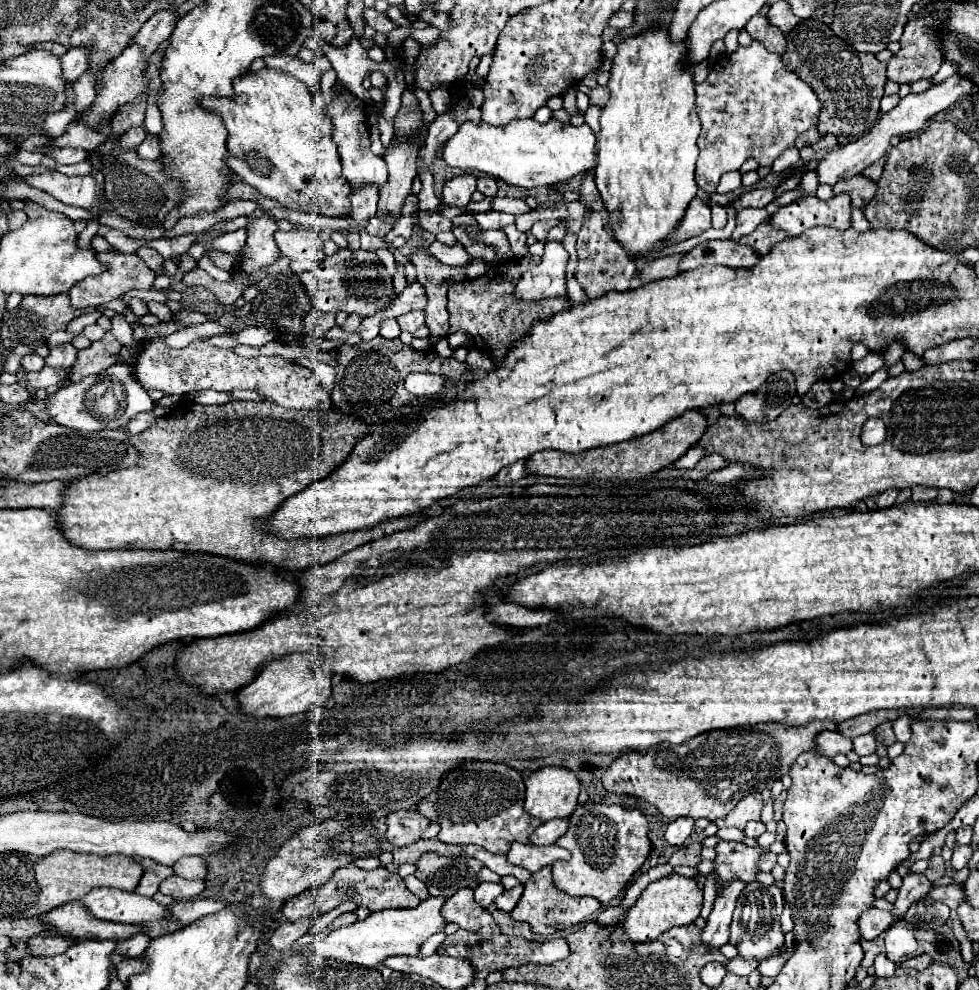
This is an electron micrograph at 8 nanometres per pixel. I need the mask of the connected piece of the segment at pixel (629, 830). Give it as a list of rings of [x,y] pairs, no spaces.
[[[587,800],[585,804],[577,804],[575,812],[569,816],[569,830],[563,838],[557,840],[557,846],[567,848],[573,856],[571,860],[557,860],[553,862],[553,882],[559,890],[565,890],[571,896],[593,896],[601,904],[613,900],[631,880],[631,876],[643,866],[651,852],[649,842],[649,822],[639,810],[627,810],[623,806],[607,806]]]

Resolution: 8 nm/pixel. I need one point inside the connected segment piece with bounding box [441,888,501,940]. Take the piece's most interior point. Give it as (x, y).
(461, 908)

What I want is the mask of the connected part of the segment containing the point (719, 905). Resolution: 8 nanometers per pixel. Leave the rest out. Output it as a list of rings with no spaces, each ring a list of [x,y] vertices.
[[[733,882],[733,886],[729,886],[729,890],[725,890],[725,894],[717,894],[715,906],[701,932],[701,940],[703,940],[705,948],[719,948],[719,946],[727,944],[731,914],[733,914],[735,900],[741,890],[743,890],[743,882]]]

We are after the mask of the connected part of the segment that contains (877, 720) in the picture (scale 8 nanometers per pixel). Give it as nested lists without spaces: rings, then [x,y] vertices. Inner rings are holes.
[[[877,710],[877,712],[869,712],[869,714],[863,714],[863,716],[857,716],[853,720],[845,720],[845,722],[839,724],[837,730],[843,736],[853,740],[853,738],[857,738],[857,736],[861,736],[865,732],[871,732],[875,726],[879,726],[879,724],[883,724],[887,720],[893,722],[897,716],[899,716],[897,710]]]

